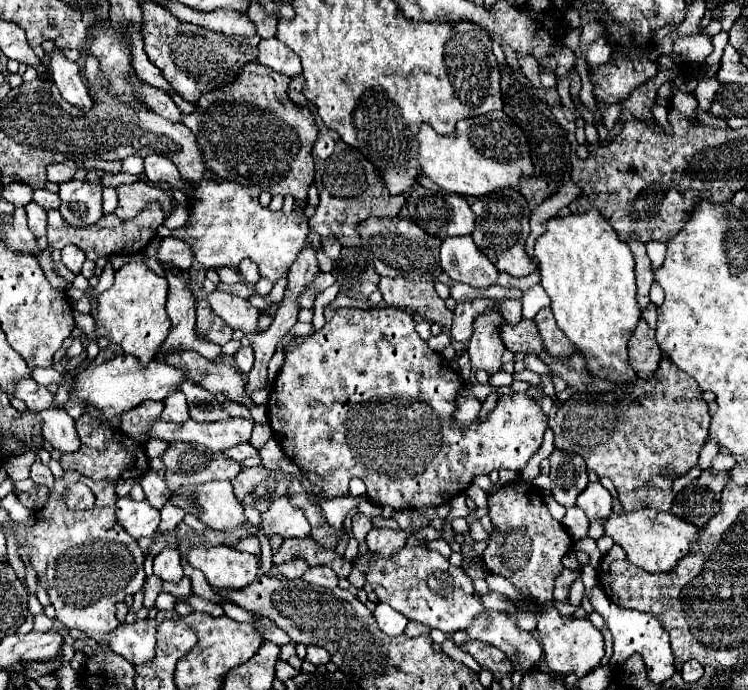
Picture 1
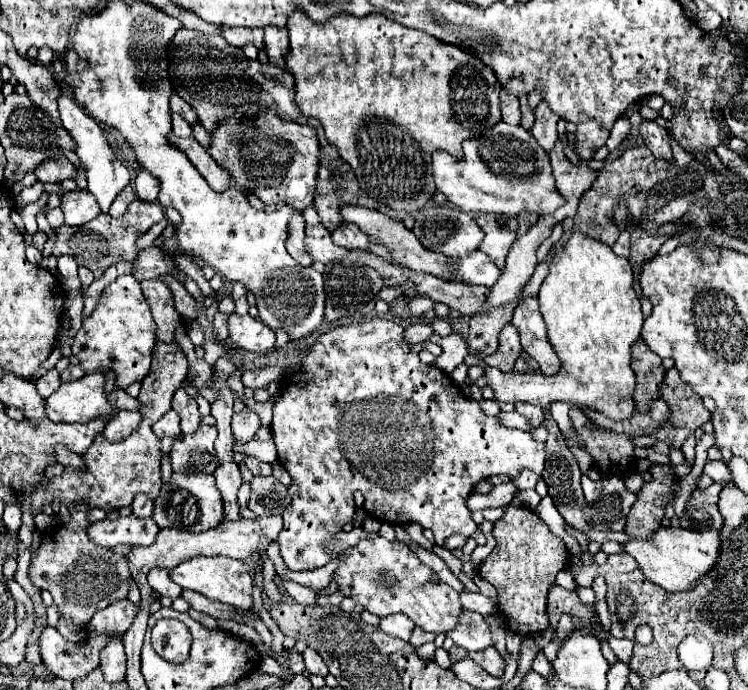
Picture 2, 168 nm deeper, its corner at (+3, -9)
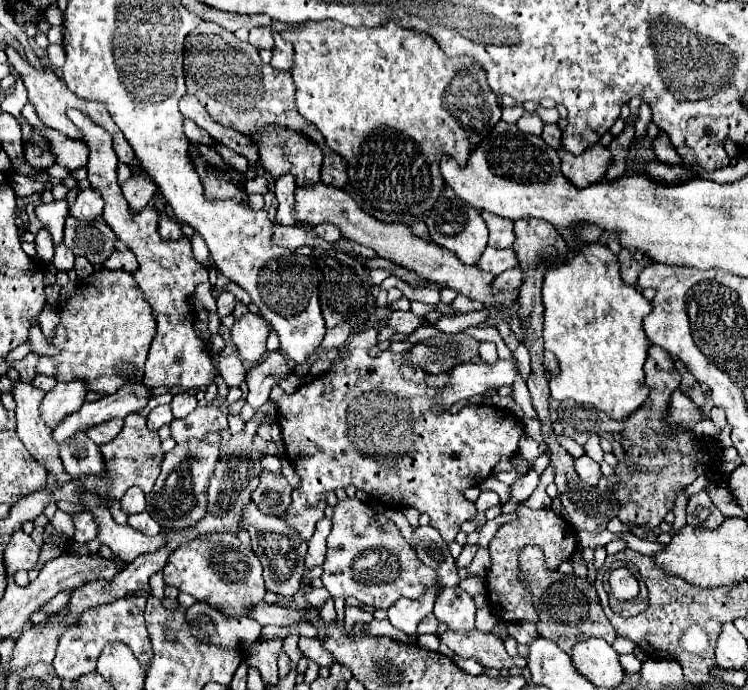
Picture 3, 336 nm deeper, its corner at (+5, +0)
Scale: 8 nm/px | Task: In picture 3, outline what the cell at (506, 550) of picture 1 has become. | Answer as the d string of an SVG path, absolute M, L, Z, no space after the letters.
M520 506L518 512L520 512L518 520L500 526L496 536L490 542L488 552L490 552L490 558L492 558L492 566L490 566L488 574L486 574L488 598L490 598L492 612L502 622L520 622L520 620L538 622L538 614L536 614L536 610L532 606L532 594L518 580L518 552L528 544L536 544L536 546L540 546L544 550L544 558L546 558L548 568L556 570L560 566L560 562L570 560L570 556L576 552L578 538L572 532L572 528L568 526L568 522L562 516L556 516L554 510L550 510L550 508L530 510L530 508Z

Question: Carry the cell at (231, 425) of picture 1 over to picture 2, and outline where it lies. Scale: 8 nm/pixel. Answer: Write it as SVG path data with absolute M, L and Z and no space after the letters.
M244 409L242 413L234 413L232 417L232 433L236 441L252 441L256 431L260 429L260 419L254 411Z

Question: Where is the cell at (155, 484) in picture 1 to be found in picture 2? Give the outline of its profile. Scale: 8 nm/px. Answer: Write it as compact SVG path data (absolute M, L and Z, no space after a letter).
M136 495L134 501L132 501L132 513L136 517L152 517L152 511L154 511L154 501L146 495Z

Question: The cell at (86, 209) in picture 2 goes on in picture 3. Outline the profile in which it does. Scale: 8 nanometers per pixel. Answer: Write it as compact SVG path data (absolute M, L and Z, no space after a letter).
M86 188L86 190L78 192L74 206L70 206L70 216L92 222L102 214L102 208L104 208L104 200L102 200L100 192L96 192L94 188Z

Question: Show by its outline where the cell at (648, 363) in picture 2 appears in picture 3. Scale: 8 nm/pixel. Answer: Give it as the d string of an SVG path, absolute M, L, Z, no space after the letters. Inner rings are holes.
M650 346L644 372L646 384L652 392L648 400L642 404L642 408L636 410L628 420L624 420L622 446L628 456L628 464L620 462L618 466L614 466L618 484L612 492L620 504L618 518L624 524L656 528L664 520L664 516L674 508L676 494L684 490L688 484L692 484L698 476L706 476L712 482L722 480L722 484L728 484L728 474L724 472L724 462L720 462L723 449L717 444L718 441L712 438L694 438L690 430L662 422L668 414L670 396L680 386L680 374L674 366L672 356L658 346ZM672 428L676 428L676 434L684 432L684 436L666 436Z

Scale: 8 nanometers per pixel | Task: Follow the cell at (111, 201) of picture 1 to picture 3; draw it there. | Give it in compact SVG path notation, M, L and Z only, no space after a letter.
M68 110L68 118L82 130L84 142L90 148L88 158L88 182L92 188L96 188L106 206L102 218L108 222L108 226L114 230L116 238L126 244L128 250L132 250L140 262L138 270L132 274L138 288L144 292L146 302L152 308L152 314L156 318L156 336L150 346L150 354L146 360L146 372L144 372L144 384L150 388L160 386L184 386L188 390L202 388L214 382L218 376L212 358L208 354L208 348L204 340L200 340L194 332L194 314L190 308L190 300L194 294L194 288L200 282L208 282L208 270L196 262L190 246L190 238L182 236L176 242L166 242L158 236L158 212L153 206L147 205L141 213L133 216L128 210L128 202L122 196L120 184L116 180L118 170L118 158L112 150L112 138L110 134L96 126L88 116L84 116L80 110Z

